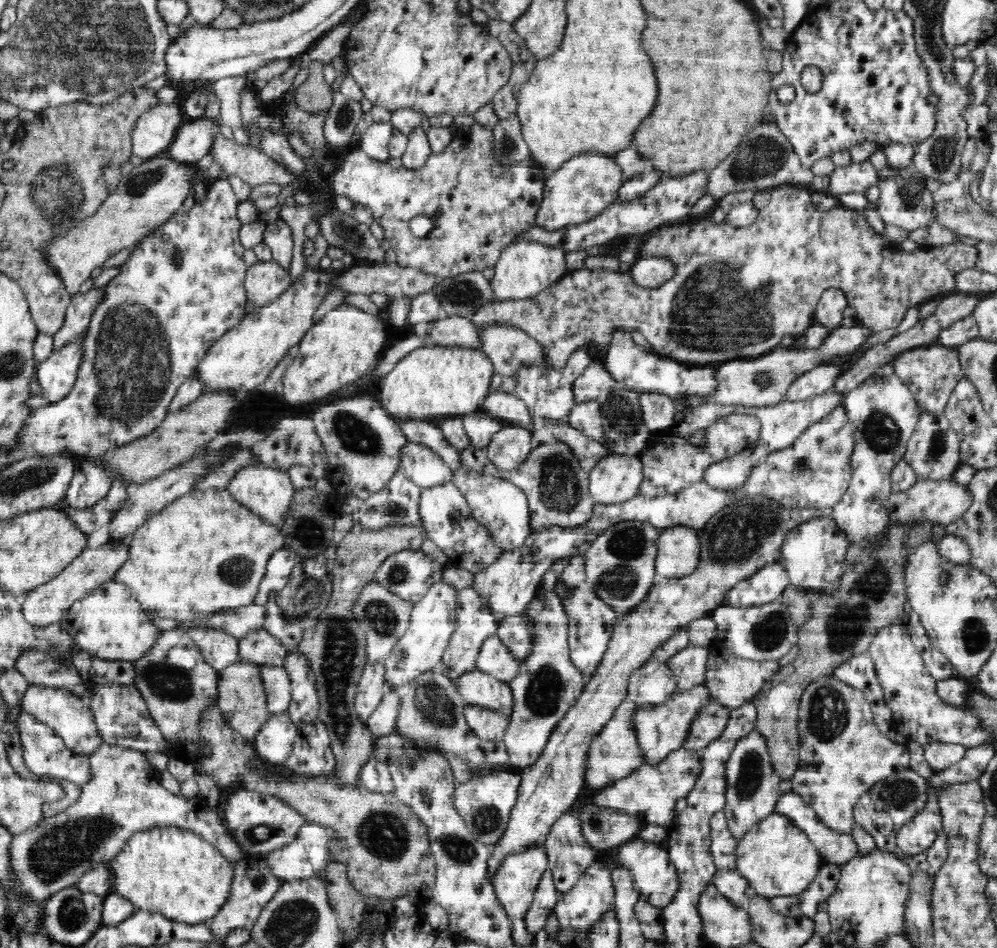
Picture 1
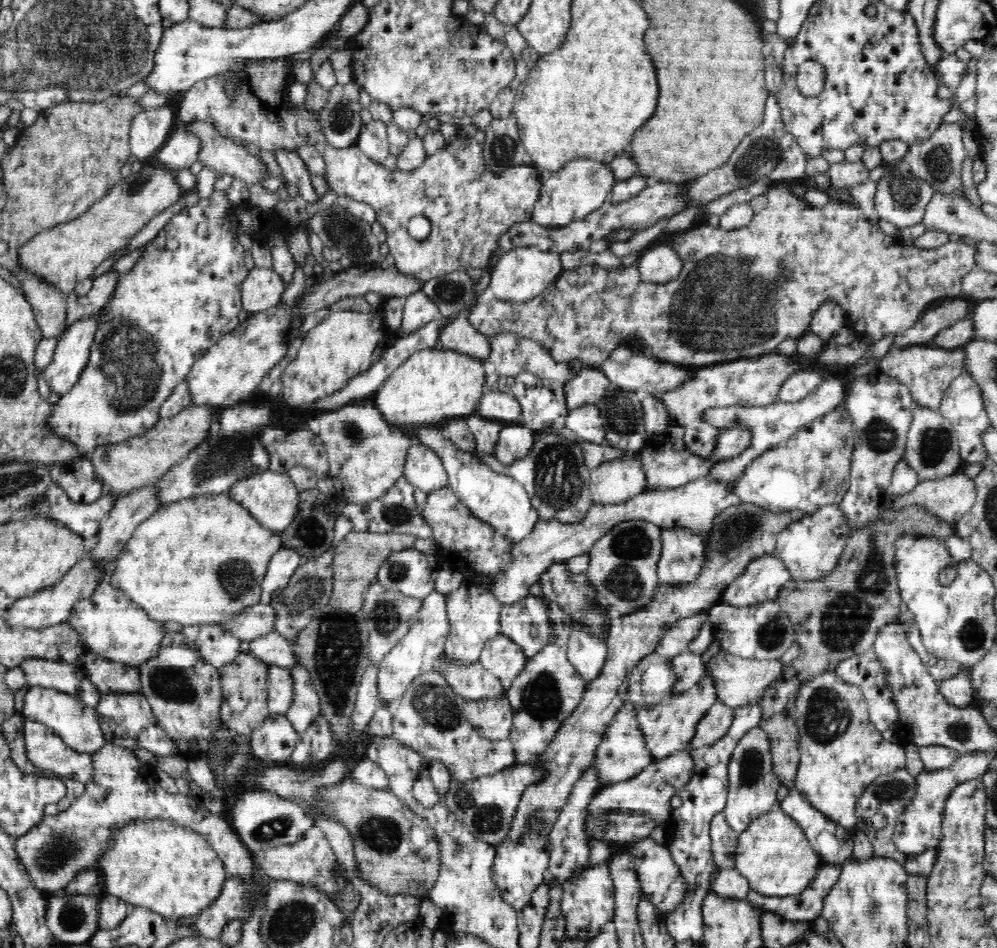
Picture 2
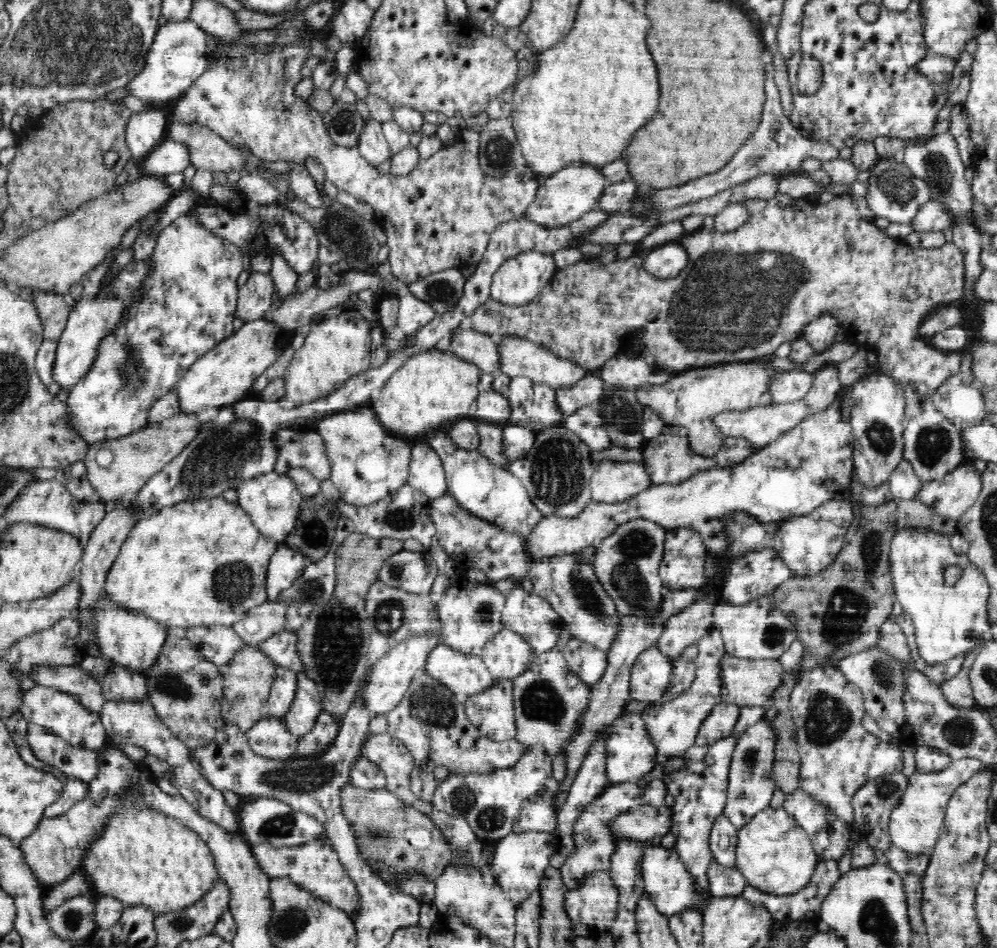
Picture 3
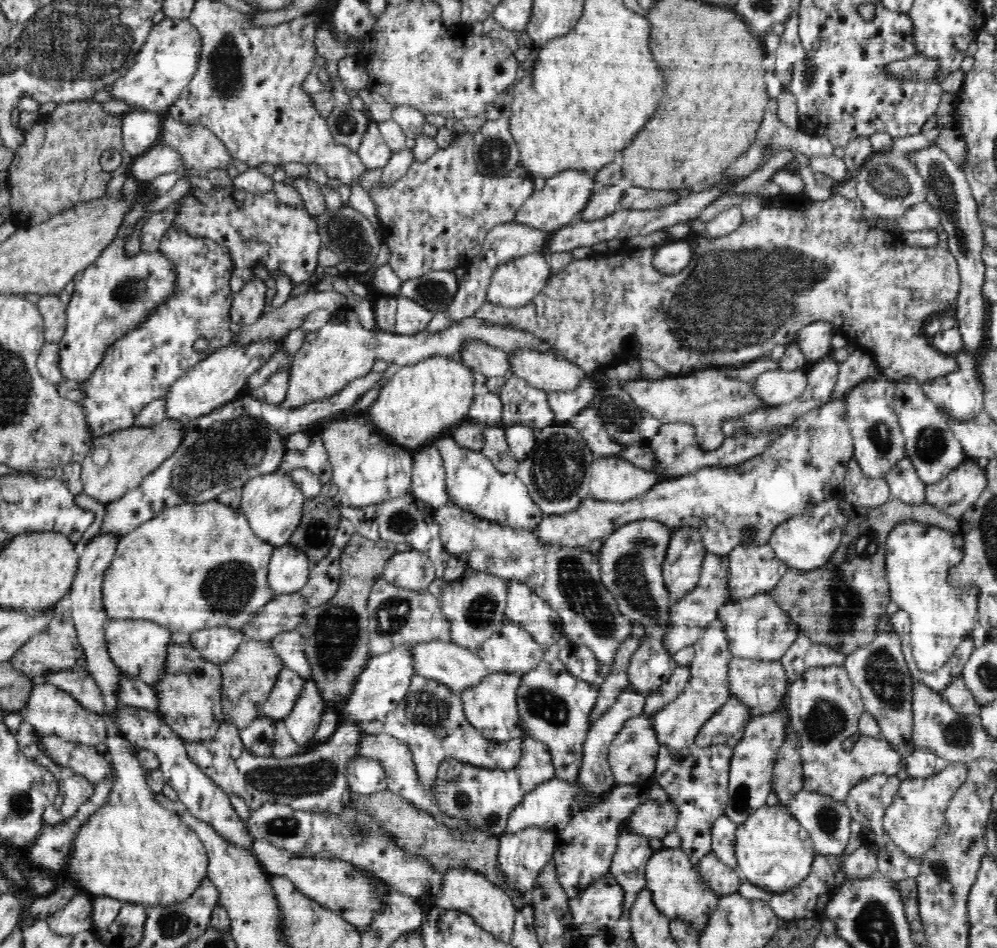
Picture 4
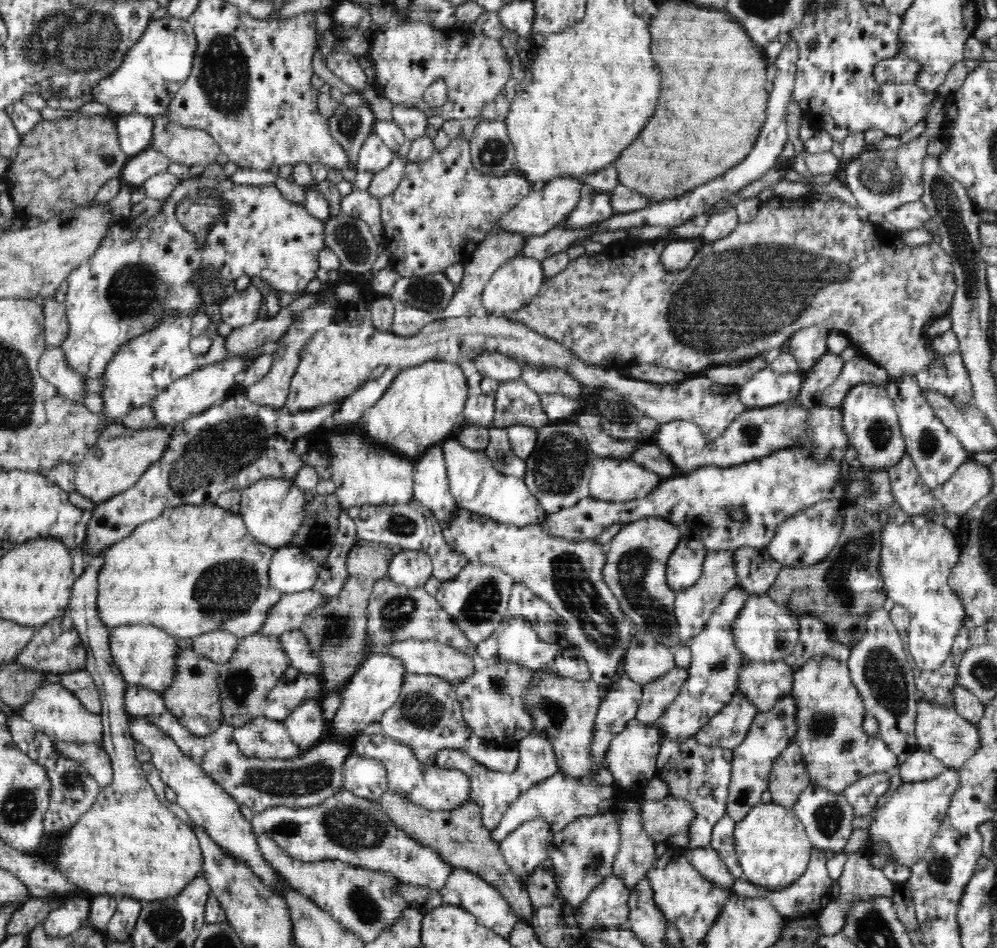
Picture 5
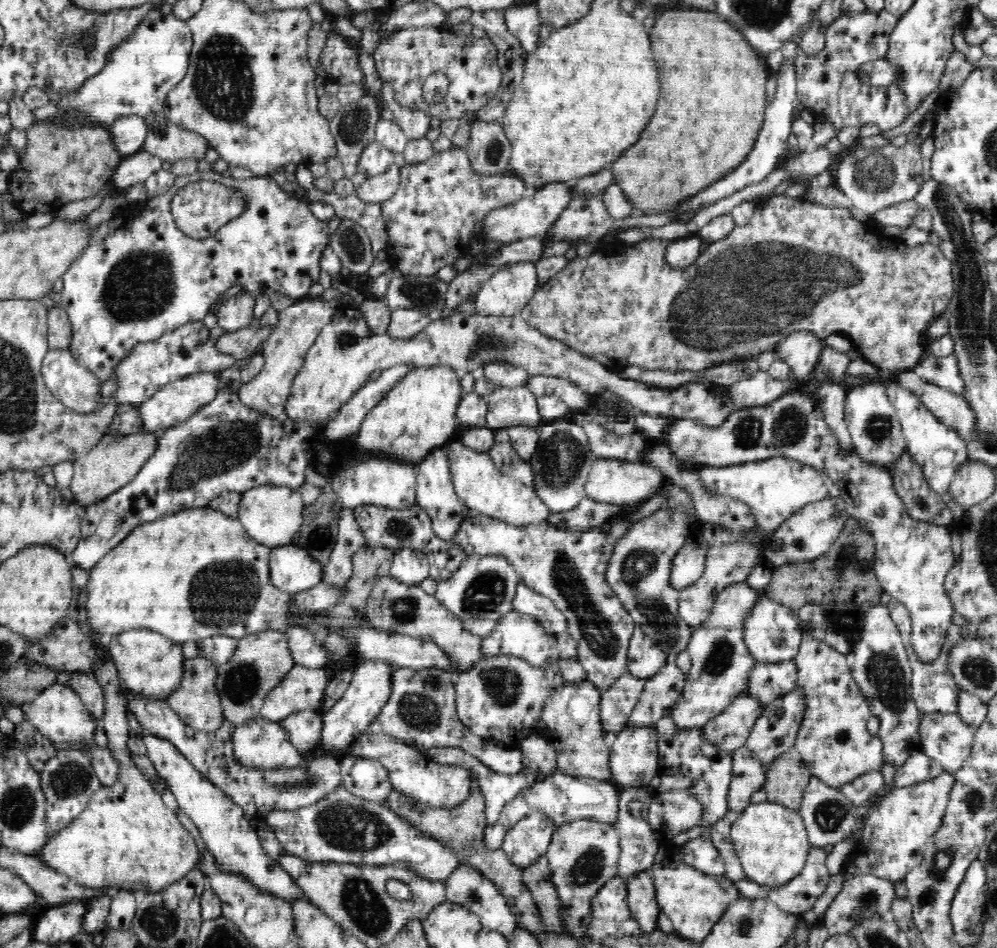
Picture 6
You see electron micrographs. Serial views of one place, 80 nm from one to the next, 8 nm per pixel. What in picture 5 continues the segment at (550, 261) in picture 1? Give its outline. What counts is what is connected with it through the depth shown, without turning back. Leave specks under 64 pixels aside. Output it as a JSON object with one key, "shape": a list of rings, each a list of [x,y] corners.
{"shape":[[[516,256],[507,260],[490,277],[481,296],[481,313],[494,316],[503,316],[506,312],[516,312],[527,305],[539,291],[546,280],[543,273],[543,264],[532,256]]]}

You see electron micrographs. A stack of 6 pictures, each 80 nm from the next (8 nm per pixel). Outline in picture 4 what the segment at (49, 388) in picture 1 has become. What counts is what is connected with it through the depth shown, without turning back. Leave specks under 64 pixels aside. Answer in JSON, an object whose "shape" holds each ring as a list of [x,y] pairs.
{"shape":[[[115,236],[114,242],[102,252],[99,258],[71,280],[74,282],[74,292],[66,300],[67,326],[58,344],[60,360],[57,368],[64,380],[88,380],[100,364],[101,358],[104,357],[105,349],[118,337],[124,336],[129,329],[132,329],[132,324],[140,320],[140,312],[148,312],[148,308],[152,308],[152,304],[156,304],[160,296],[168,296],[168,288],[173,288],[175,272],[171,264],[159,254],[159,250],[157,252],[140,251],[135,255],[128,255],[125,244],[126,239]]]}

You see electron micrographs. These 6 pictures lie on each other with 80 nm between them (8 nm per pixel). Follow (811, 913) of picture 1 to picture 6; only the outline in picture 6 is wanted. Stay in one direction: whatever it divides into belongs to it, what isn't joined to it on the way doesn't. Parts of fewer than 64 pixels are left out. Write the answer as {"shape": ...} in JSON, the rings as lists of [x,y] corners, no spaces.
{"shape":[[[811,847],[809,850],[804,868],[796,875],[794,879],[783,884],[782,887],[765,887],[758,883],[753,883],[750,879],[746,878],[736,882],[736,890],[740,896],[748,897],[749,899],[760,898],[768,899],[780,911],[786,912],[789,915],[800,916],[804,912],[810,912],[816,903],[819,902],[819,896],[823,895],[827,890],[827,884],[830,882],[830,873],[826,866],[825,860],[827,859],[826,848]]]}

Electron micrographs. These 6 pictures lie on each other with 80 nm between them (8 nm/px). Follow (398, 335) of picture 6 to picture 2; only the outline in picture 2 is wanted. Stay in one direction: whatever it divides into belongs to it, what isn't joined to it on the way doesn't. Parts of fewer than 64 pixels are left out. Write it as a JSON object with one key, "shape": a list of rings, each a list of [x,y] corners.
{"shape":[[[421,290],[405,296],[404,299],[401,327],[406,333],[413,333],[421,326],[432,322],[439,312],[432,299]]]}

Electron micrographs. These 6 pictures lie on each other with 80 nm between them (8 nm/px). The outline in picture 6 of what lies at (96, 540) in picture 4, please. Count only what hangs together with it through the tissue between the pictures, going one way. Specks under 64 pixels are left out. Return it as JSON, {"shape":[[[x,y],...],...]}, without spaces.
{"shape":[[[88,589],[79,596],[79,606],[81,613],[79,614],[79,626],[87,634],[99,654],[97,663],[93,666],[90,674],[95,676],[102,691],[104,691],[105,711],[102,716],[100,726],[101,740],[108,750],[112,751],[112,756],[117,762],[116,782],[108,787],[101,786],[94,795],[91,796],[91,802],[79,814],[78,818],[72,820],[67,827],[60,831],[50,832],[46,844],[43,844],[37,856],[42,859],[50,868],[54,868],[56,872],[66,875],[75,883],[90,887],[95,890],[128,890],[138,896],[144,894],[158,894],[162,890],[176,884],[180,879],[188,876],[198,862],[198,849],[196,843],[180,823],[176,814],[167,807],[152,787],[151,783],[146,780],[140,769],[134,765],[134,761],[130,758],[131,749],[128,748],[127,740],[130,739],[128,730],[128,719],[126,719],[126,702],[122,690],[120,689],[121,680],[116,665],[111,660],[106,647],[107,639],[100,636],[98,631],[94,631],[94,627],[90,623],[87,608]]]}

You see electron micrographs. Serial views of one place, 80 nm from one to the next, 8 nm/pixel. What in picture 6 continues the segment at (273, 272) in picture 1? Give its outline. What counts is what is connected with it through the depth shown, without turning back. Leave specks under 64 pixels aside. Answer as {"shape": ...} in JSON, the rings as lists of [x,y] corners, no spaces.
{"shape":[[[240,291],[228,298],[217,313],[220,328],[230,333],[246,327],[254,318],[255,297]]]}

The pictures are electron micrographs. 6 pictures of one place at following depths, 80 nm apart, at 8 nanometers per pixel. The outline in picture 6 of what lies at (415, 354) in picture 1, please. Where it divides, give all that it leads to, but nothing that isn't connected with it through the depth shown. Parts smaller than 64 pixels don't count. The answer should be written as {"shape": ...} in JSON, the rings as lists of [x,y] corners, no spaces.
{"shape":[[[436,364],[415,367],[405,373],[396,386],[385,393],[374,408],[364,417],[359,432],[354,436],[356,449],[364,450],[364,453],[380,453],[380,456],[392,457],[395,460],[404,460],[405,464],[418,464],[436,448],[444,447],[454,438],[455,425],[459,425],[456,416],[456,408],[460,402],[460,381],[454,368],[448,365]]]}

